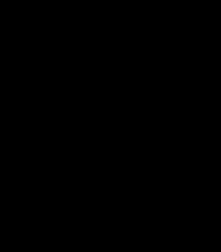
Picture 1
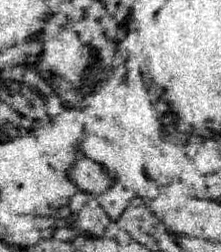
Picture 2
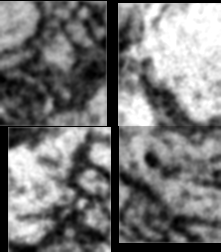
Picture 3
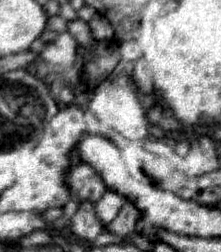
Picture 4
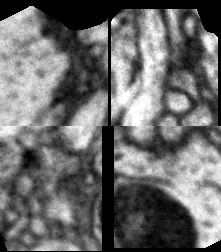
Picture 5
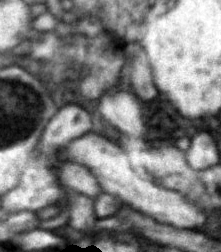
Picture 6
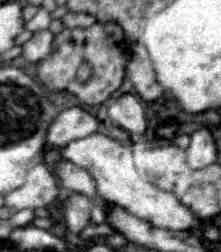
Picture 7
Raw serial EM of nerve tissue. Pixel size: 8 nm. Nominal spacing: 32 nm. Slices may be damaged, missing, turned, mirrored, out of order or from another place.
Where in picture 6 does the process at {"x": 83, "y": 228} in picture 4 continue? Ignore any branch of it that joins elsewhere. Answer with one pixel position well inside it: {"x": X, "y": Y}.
{"x": 82, "y": 209}

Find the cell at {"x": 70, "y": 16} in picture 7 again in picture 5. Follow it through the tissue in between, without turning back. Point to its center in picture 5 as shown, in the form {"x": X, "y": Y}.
{"x": 25, "y": 186}

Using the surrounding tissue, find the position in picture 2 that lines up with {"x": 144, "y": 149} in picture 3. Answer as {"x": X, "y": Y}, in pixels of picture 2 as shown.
{"x": 140, "y": 163}

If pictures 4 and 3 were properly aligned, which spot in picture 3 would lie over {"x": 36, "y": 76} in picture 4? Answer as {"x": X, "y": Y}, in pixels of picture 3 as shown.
{"x": 34, "y": 74}

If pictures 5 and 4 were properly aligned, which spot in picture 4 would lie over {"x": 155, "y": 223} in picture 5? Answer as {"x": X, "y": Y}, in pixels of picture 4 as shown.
{"x": 0, "y": 122}

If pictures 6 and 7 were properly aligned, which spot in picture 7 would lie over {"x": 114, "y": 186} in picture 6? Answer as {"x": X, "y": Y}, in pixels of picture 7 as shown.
{"x": 114, "y": 188}

